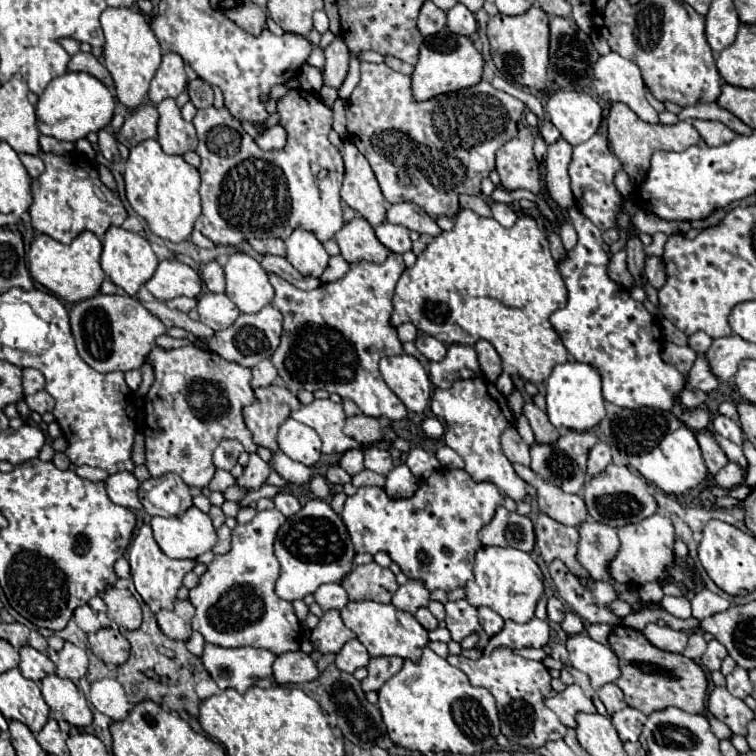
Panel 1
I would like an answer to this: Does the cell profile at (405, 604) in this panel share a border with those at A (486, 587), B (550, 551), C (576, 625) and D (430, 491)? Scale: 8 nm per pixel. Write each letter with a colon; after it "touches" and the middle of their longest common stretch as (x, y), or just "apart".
A: apart
B: apart
C: apart
D: touches (421, 582)

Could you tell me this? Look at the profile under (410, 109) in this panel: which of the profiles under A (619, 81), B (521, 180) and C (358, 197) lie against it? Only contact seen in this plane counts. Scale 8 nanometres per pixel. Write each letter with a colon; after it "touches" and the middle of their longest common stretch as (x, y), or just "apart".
A: apart
B: touches (503, 145)
C: touches (371, 168)

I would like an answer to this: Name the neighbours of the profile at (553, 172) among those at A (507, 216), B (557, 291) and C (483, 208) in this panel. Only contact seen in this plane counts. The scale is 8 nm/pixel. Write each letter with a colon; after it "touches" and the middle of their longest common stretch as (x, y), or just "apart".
A: apart
B: apart
C: apart

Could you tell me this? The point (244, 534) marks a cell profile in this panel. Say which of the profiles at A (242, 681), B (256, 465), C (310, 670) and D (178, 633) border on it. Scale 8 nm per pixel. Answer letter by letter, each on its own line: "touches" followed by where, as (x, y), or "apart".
A: touches (242, 646)
B: apart
C: touches (287, 651)
D: touches (194, 612)

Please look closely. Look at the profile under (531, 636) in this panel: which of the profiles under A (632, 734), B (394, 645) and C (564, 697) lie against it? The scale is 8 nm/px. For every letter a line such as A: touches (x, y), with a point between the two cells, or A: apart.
A: apart
B: apart
C: apart

